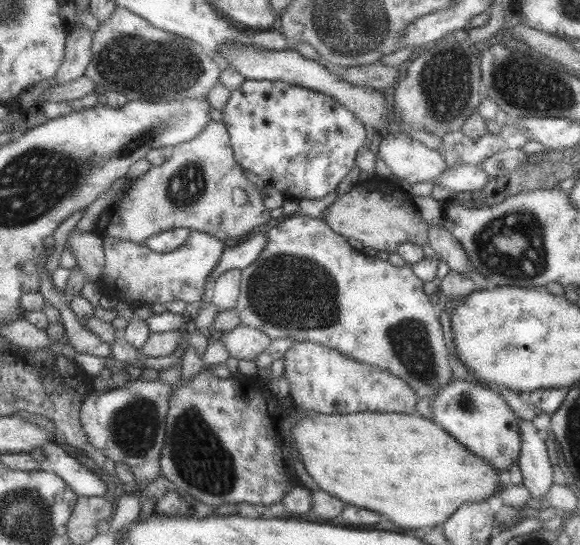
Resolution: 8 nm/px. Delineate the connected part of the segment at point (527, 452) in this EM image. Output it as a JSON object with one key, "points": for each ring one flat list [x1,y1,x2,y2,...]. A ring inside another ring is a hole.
{"points":[[519,419,518,423,521,448,519,448,517,464,522,475,522,484,529,491,531,504,543,508,540,500,553,483,545,443,537,435,537,428,530,421]]}

